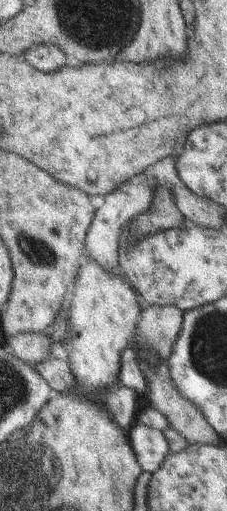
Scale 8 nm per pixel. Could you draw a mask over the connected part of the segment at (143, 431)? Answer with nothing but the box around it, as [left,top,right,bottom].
[127,422,169,472]

